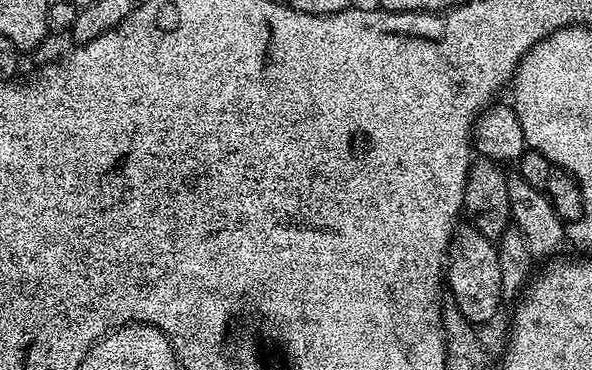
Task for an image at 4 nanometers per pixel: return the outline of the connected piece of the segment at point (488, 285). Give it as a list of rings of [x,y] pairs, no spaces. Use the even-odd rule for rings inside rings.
[[[466,222],[455,227],[454,239],[448,253],[448,267],[444,276],[448,281],[448,292],[460,314],[475,326],[486,324],[504,304],[501,288],[500,261],[497,258],[495,241],[489,240],[474,225]]]

